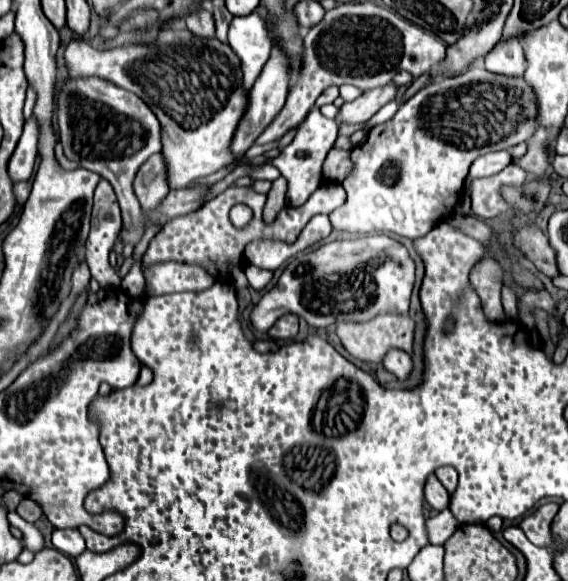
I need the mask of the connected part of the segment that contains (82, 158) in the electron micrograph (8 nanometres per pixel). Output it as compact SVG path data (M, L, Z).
M65 77L65 81L61 85L57 85L57 127L59 127L59 143L63 145L63 151L67 155L67 159L77 161L81 167L101 173L113 187L119 199L119 207L121 207L121 215L123 215L123 231L121 231L121 241L125 245L139 245L145 227L141 223L141 207L139 201L133 193L133 177L137 173L137 169L147 161L149 155L159 153L161 151L161 141L159 141L159 121L153 115L153 111L143 103L143 99L139 99L135 93L125 91L117 85L113 85L111 81L105 79L97 79L97 77Z

